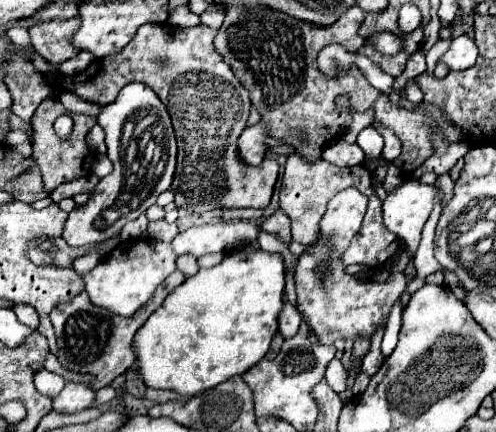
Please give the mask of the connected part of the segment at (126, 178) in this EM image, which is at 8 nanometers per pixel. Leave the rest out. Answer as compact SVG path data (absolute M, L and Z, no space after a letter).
M128 83L114 103L106 105L98 115L98 125L106 131L108 159L114 163L110 175L90 193L90 201L68 213L62 239L70 247L92 249L106 239L116 237L128 221L134 221L156 197L170 189L176 167L176 139L170 115L164 103L144 83Z

